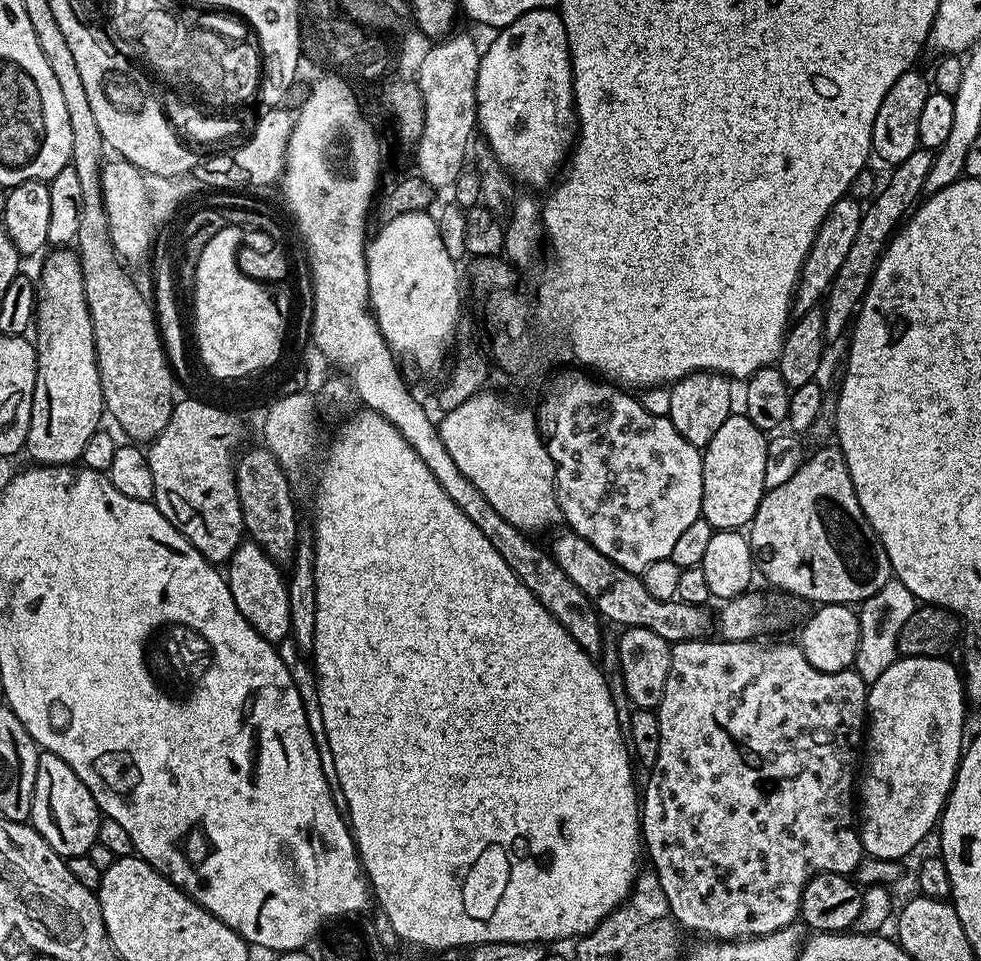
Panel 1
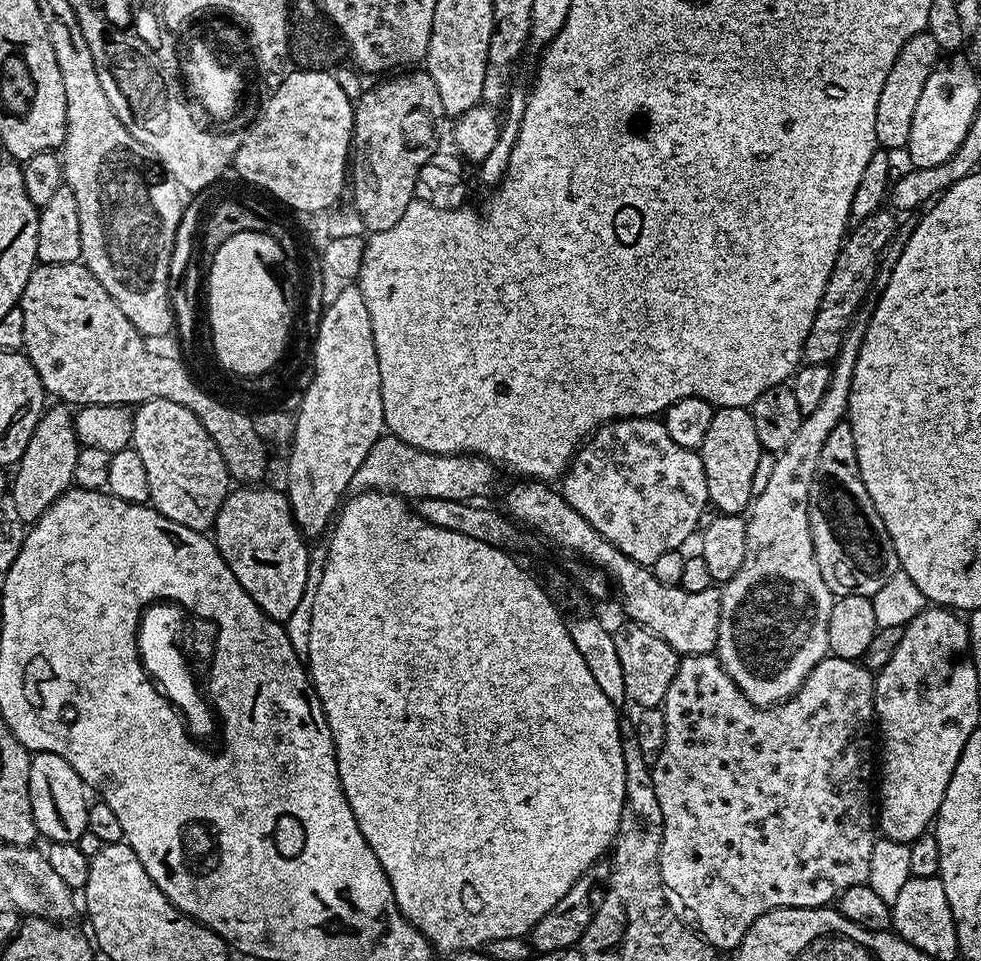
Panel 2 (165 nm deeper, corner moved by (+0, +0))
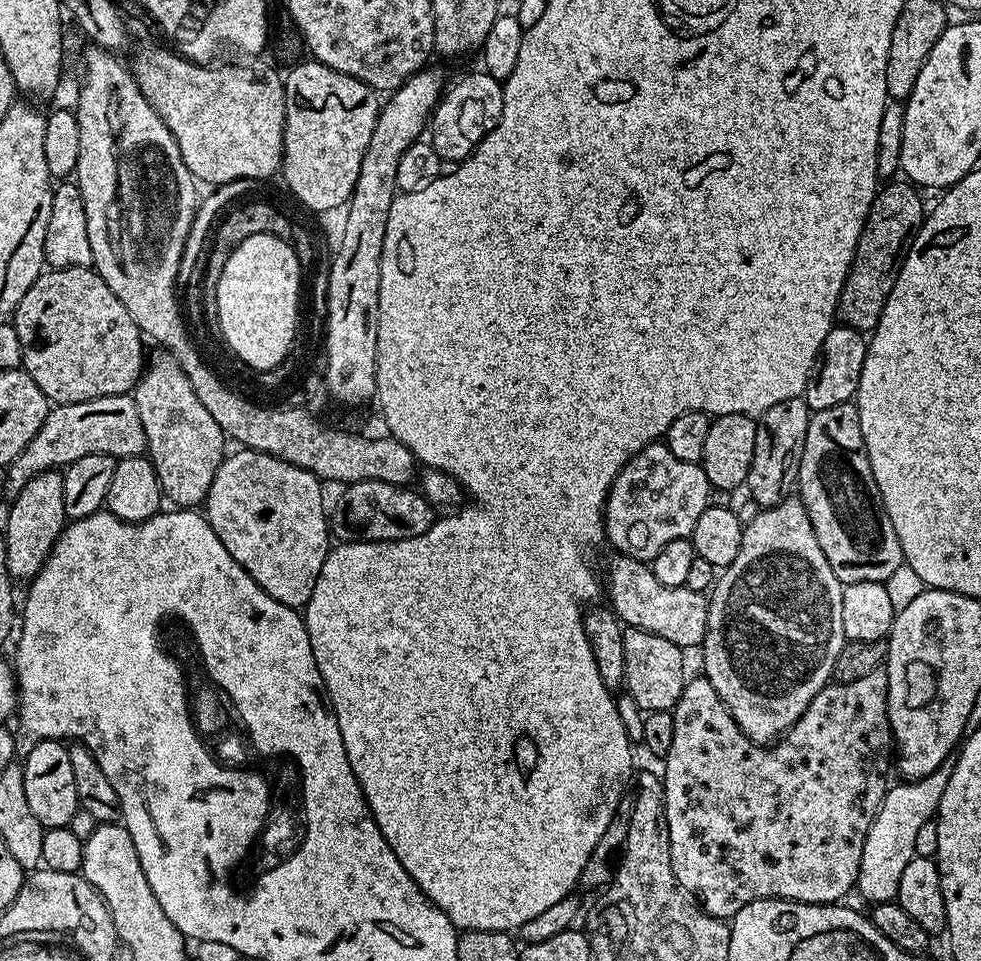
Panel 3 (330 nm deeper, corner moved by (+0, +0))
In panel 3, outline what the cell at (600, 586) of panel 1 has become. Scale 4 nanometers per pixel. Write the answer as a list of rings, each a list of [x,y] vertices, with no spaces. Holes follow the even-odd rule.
[[[360,480],[345,487],[345,492],[330,516],[330,528],[340,542],[353,540],[405,540],[418,534],[431,532],[432,525],[437,523],[435,507],[423,496],[423,493],[410,486],[396,485],[377,480]]]

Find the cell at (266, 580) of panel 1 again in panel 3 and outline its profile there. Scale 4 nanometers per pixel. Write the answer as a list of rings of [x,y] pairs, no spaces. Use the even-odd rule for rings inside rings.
[[[251,450],[236,451],[240,452],[234,453],[233,456],[232,453],[225,455],[224,459],[220,461],[218,470],[214,474],[214,482],[210,482],[210,490],[208,491],[208,499],[206,501],[208,525],[212,527],[214,534],[218,534],[222,546],[226,546],[226,550],[230,550],[234,562],[238,562],[244,567],[250,574],[250,578],[254,578],[254,582],[258,582],[258,586],[262,586],[262,590],[266,590],[266,594],[270,594],[270,598],[274,598],[278,602],[282,602],[291,608],[297,610],[303,609],[305,605],[307,605],[314,586],[318,582],[318,574],[322,570],[322,562],[326,562],[330,559],[330,553],[328,553],[330,516],[327,511],[324,513],[324,492],[320,489],[320,487],[322,487],[322,481],[320,477],[315,476],[312,472],[302,470],[298,466],[294,466],[290,462],[286,462],[277,456]]]

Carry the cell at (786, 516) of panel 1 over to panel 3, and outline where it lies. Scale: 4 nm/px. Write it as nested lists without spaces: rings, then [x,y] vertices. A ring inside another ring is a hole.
[[[855,403],[830,406],[830,410],[809,415],[798,496],[808,509],[818,546],[822,546],[826,562],[830,562],[830,570],[834,570],[841,584],[883,582],[904,563],[898,534],[890,526],[878,482],[874,482],[874,470],[870,470]]]

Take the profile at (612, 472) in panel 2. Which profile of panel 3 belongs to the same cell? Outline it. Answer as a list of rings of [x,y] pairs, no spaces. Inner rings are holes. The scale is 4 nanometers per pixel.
[[[663,442],[647,444],[638,454],[634,454],[622,466],[618,478],[614,478],[612,488],[608,492],[608,501],[604,503],[604,531],[607,543],[616,547],[617,553],[635,560],[651,562],[666,546],[666,542],[674,542],[691,537],[694,525],[708,507],[708,489],[710,485],[703,467],[700,464],[682,462],[682,458],[674,458],[668,445]]]

